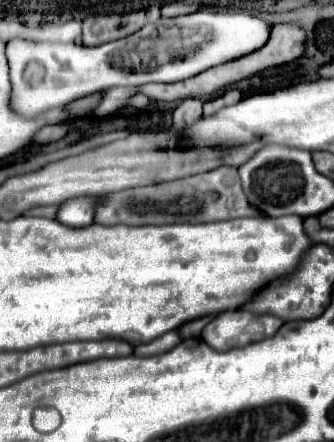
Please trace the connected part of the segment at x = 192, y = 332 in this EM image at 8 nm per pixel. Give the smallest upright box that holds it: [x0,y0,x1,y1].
[179,317,213,339]

